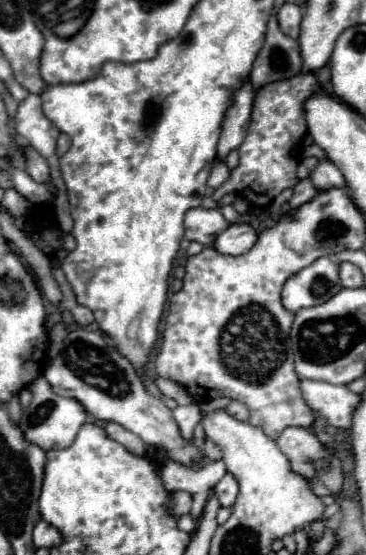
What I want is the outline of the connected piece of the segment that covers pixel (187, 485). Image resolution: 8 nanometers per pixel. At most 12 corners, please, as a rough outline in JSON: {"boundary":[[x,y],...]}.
{"boundary":[[164,461],[162,485],[170,493],[192,495],[190,515],[196,521],[210,491],[224,475],[222,461],[202,471]]}

